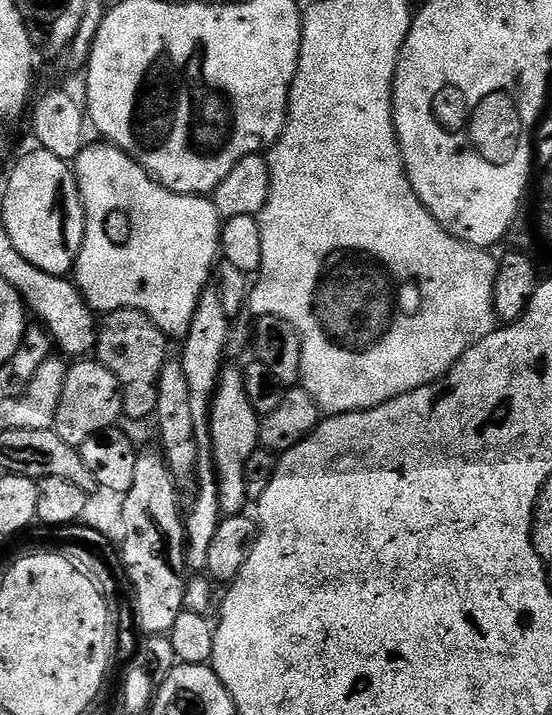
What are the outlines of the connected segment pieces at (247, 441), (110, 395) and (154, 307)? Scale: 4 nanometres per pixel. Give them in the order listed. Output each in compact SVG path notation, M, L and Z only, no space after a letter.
M225 367L220 374L220 384L212 397L210 409L210 455L216 469L216 484L220 488L220 510L224 516L238 516L249 507L246 494L246 458L254 454L260 444L261 417L256 415L250 398L246 398L244 373L238 367Z
M80 358L64 374L62 398L58 402L58 414L54 430L62 442L79 448L90 434L106 430L117 423L122 416L122 397L120 383L110 369L95 358Z
M107 142L99 143L89 143L79 152L74 161L76 185L80 191L80 200L84 204L84 241L82 242L82 250L78 254L74 265L74 283L84 295L84 300L88 303L88 307L92 309L93 313L107 314L119 308L133 308L147 314L162 329L165 336L169 338L175 338L175 336L176 338L183 338L190 330L190 322L194 322L194 310L198 306L198 298L205 295L206 289L209 287L209 285L207 286L208 280L210 284L214 265L221 255L220 230L222 221L218 210L208 196L183 196L177 192L170 191L168 188L164 188L137 160L127 156L122 149L115 148Z

